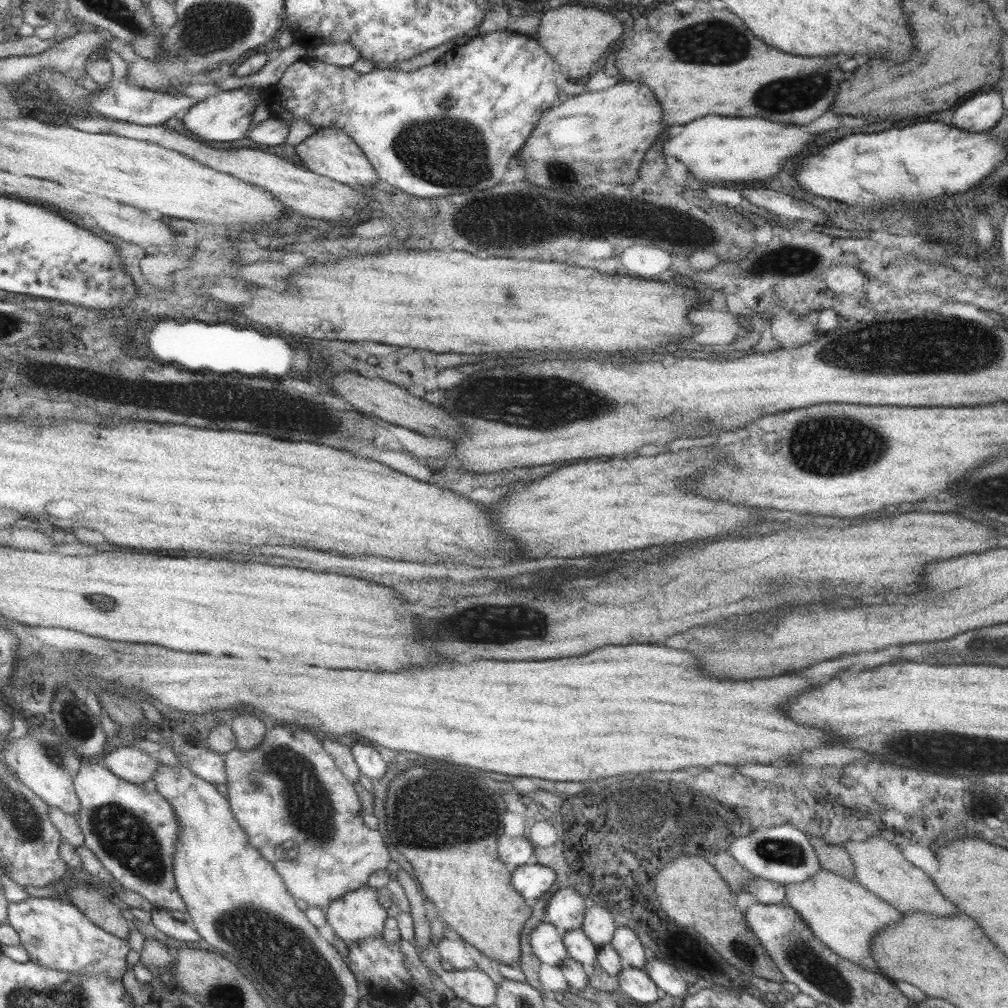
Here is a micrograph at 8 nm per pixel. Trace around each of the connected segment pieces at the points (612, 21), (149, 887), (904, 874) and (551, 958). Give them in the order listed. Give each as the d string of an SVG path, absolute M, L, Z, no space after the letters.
M580 5L562 6L560 10L550 8L542 19L537 39L554 54L554 58L558 58L566 74L580 80L584 80L582 76L588 76L592 66L602 58L610 44L624 32L624 26L616 16Z
M85 761L75 785L82 801L79 823L87 836L86 846L104 860L110 872L126 888L141 894L154 906L189 914L189 906L182 896L175 874L175 854L182 829L174 805L159 790L147 792L138 783L120 778L102 761Z
M881 836L868 837L862 841L848 839L843 847L854 863L855 878L866 890L889 902L902 912L924 911L950 916L956 914L956 906L942 896L932 879L921 868L906 860L898 846Z
M552 921L536 926L532 934L532 945L542 963L548 965L562 968L571 956L565 942L565 932Z

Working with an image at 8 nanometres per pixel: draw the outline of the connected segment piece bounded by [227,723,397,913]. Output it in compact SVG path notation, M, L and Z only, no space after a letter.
M278 723L273 730L267 734L266 740L262 746L244 750L243 748L235 748L227 754L227 771L229 776L228 782L228 797L232 803L235 814L242 826L248 831L251 842L258 847L266 858L270 859L281 871L282 876L286 878L286 884L290 886L290 890L294 890L292 894L297 899L302 899L308 902L311 906L322 908L326 913L331 909L334 901L340 897L345 897L349 892L361 889L371 881L374 873L379 870L386 870L395 860L396 850L388 848L388 838L384 832L378 829L366 826L364 816L367 811L362 806L360 794L356 790L354 783L346 776L346 773L337 763L334 755L325 747L325 742L322 742L316 734L312 734L312 730L302 730L298 726L286 726L286 724Z

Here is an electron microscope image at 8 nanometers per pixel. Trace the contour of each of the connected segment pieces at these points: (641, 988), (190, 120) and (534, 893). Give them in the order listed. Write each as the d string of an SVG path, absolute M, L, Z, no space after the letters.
M626 965L617 976L624 994L636 1002L652 1004L658 1002L658 987L643 970Z
M246 88L220 91L217 95L206 98L184 113L184 123L188 132L200 140L216 140L216 142L234 142L246 140L252 130L254 112L260 104L265 103L264 90L259 95Z
M531 862L518 867L513 873L514 884L517 889L532 902L532 898L544 896L556 882L558 874L554 868L544 864L532 864Z

